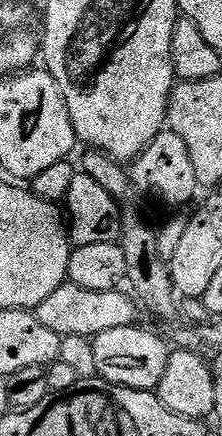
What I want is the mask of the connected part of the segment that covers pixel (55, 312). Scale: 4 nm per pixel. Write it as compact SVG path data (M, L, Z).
M69 280L63 282L48 300L35 306L32 313L38 317L44 328L52 328L62 339L68 336L84 336L93 339L100 332L112 332L112 328L133 326L139 321L140 306L129 293L122 294L121 289L108 292L88 292L88 288L80 288Z

